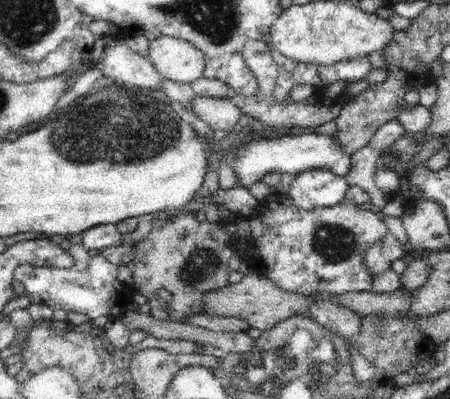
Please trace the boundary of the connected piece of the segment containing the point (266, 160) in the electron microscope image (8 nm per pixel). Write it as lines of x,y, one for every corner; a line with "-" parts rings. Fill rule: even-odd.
303,133
298,136
281,137
279,140
254,140
243,148
235,149
232,161
236,163
236,177
247,188
268,173
291,173
298,175
310,169
326,169
336,175
345,176
350,171
350,153
344,153
332,136

